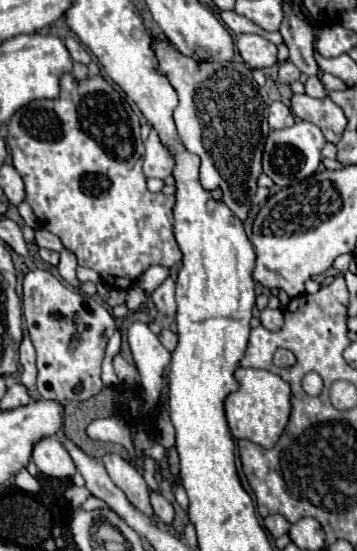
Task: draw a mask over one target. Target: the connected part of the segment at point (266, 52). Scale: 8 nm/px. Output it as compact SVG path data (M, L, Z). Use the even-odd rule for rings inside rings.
M240 34L238 36L238 52L250 68L270 68L278 62L276 44L268 42L256 34Z

